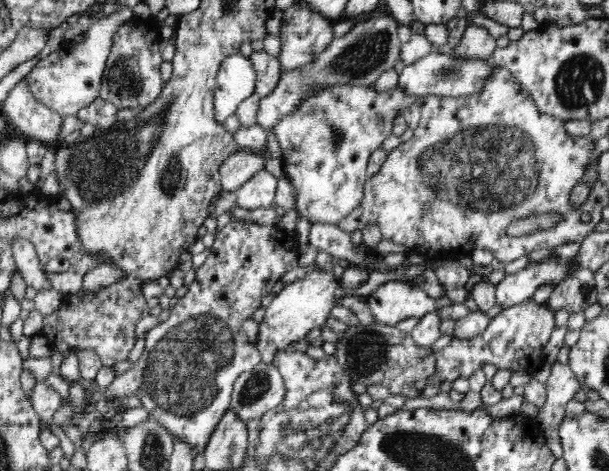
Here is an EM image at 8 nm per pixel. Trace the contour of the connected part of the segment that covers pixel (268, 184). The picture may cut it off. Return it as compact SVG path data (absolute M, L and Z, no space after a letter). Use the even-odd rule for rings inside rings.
M265 169L261 170L235 192L235 205L245 210L269 208L275 199L277 186L278 180Z

